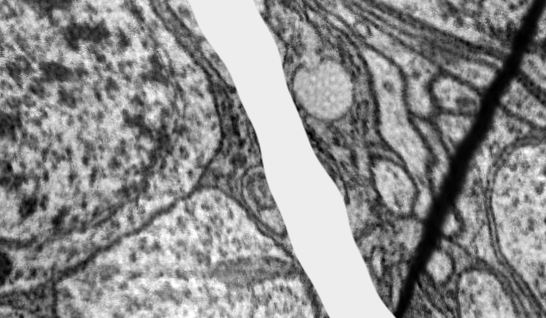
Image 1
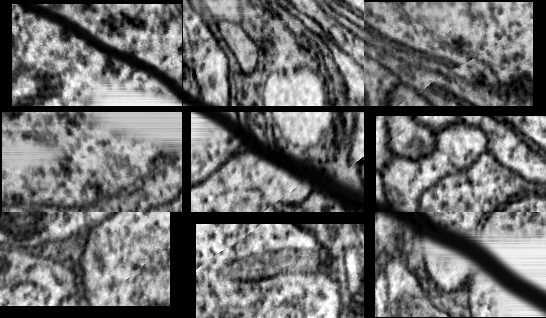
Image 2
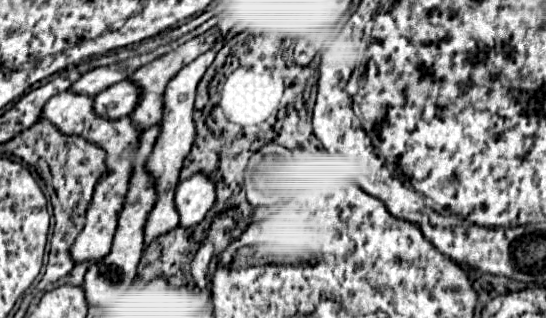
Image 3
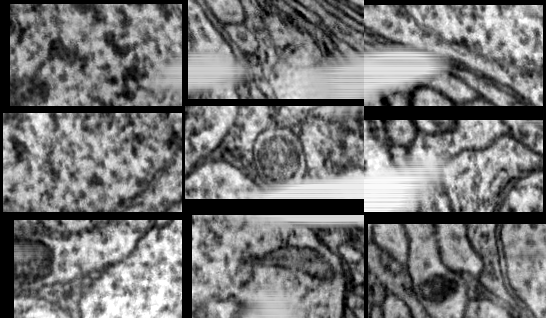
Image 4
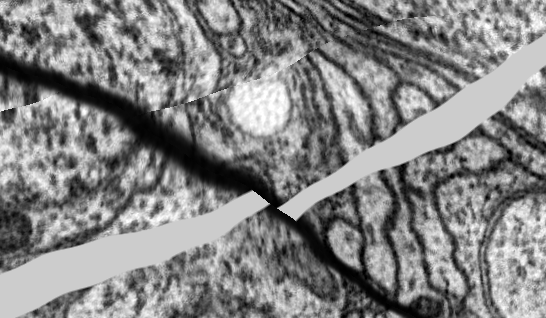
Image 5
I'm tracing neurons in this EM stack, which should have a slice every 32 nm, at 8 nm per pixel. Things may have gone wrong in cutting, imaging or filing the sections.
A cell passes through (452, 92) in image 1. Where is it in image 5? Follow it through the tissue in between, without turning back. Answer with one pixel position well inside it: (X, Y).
(410, 105)

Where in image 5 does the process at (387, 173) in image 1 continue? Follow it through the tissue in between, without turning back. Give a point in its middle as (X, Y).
(343, 240)

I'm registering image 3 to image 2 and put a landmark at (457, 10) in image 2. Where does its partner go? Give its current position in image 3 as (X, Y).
(81, 8)

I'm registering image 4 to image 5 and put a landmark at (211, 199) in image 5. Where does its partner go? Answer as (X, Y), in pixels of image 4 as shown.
(219, 232)

